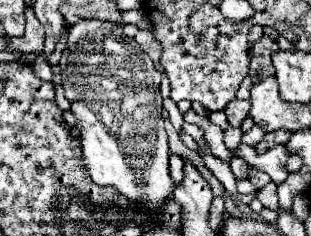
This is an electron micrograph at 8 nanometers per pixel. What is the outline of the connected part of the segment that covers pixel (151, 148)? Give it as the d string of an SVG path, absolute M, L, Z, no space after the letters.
M83 19L69 29L65 51L61 53L61 85L65 97L71 103L71 113L75 115L75 127L79 129L81 157L97 185L111 185L127 199L143 203L151 211L157 211L163 201L175 189L169 177L169 147L167 133L161 117L161 73L153 67L153 61L139 47L137 41L127 37L119 25L109 25L109 21Z

